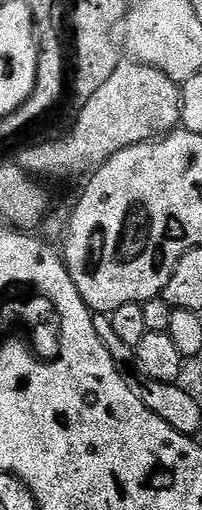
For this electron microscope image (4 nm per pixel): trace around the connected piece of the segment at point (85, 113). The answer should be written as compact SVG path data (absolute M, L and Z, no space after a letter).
M133 64L118 65L116 71L112 71L112 79L108 79L108 83L104 83L104 87L100 87L100 91L92 95L92 99L81 102L82 110L78 113L78 122L62 142L50 141L47 145L34 145L31 149L24 150L22 154L17 154L17 162L34 175L42 175L40 173L47 173L50 177L78 177L81 173L90 175L98 166L112 159L112 155L142 141L153 141L177 130L182 120L183 90L179 82L154 65Z

